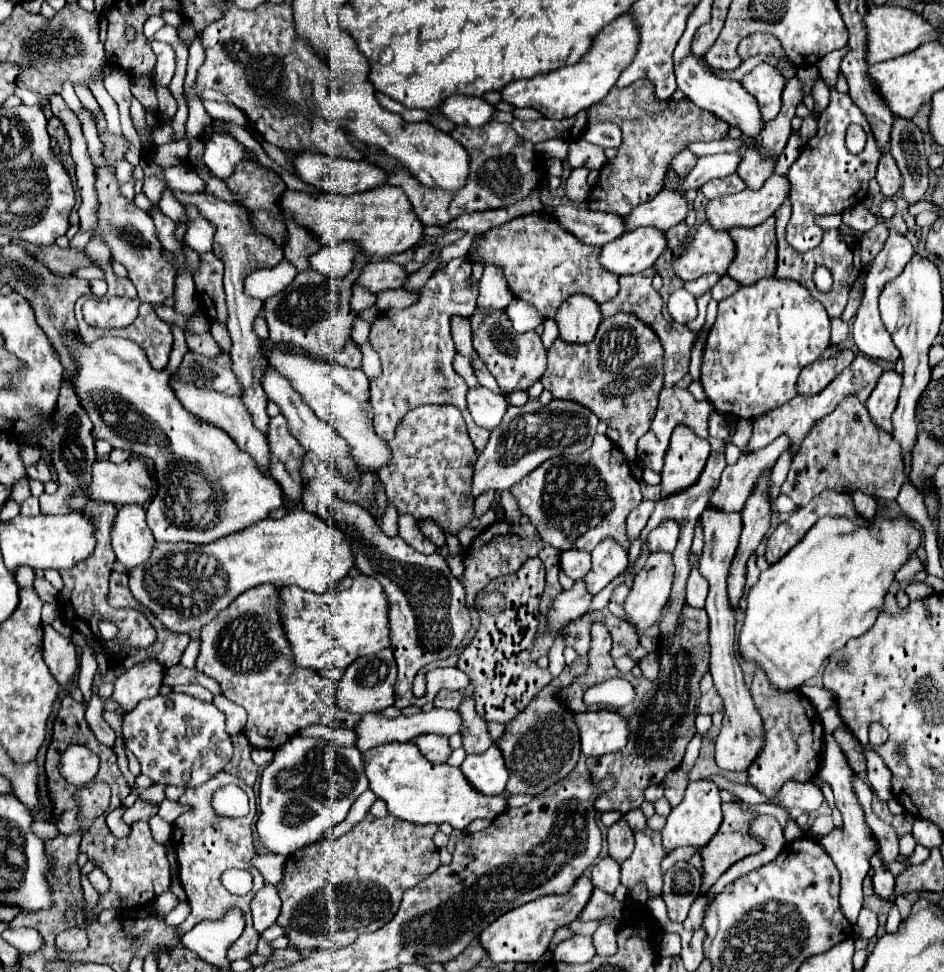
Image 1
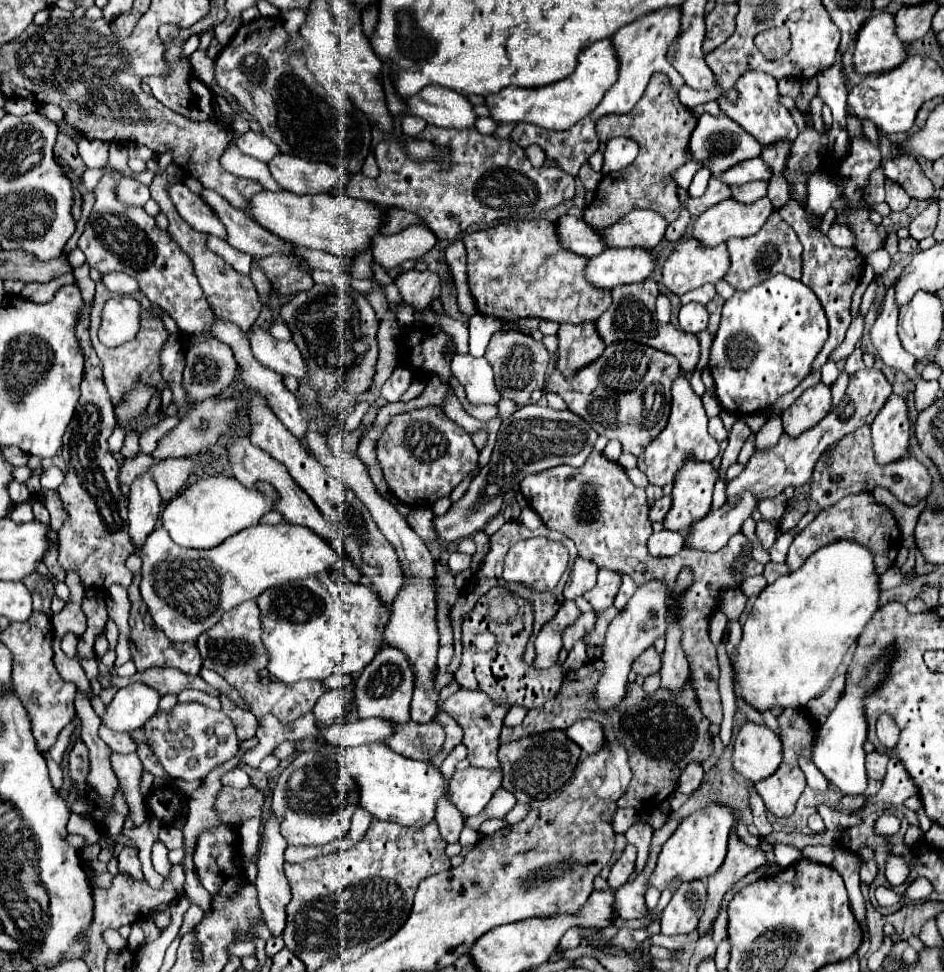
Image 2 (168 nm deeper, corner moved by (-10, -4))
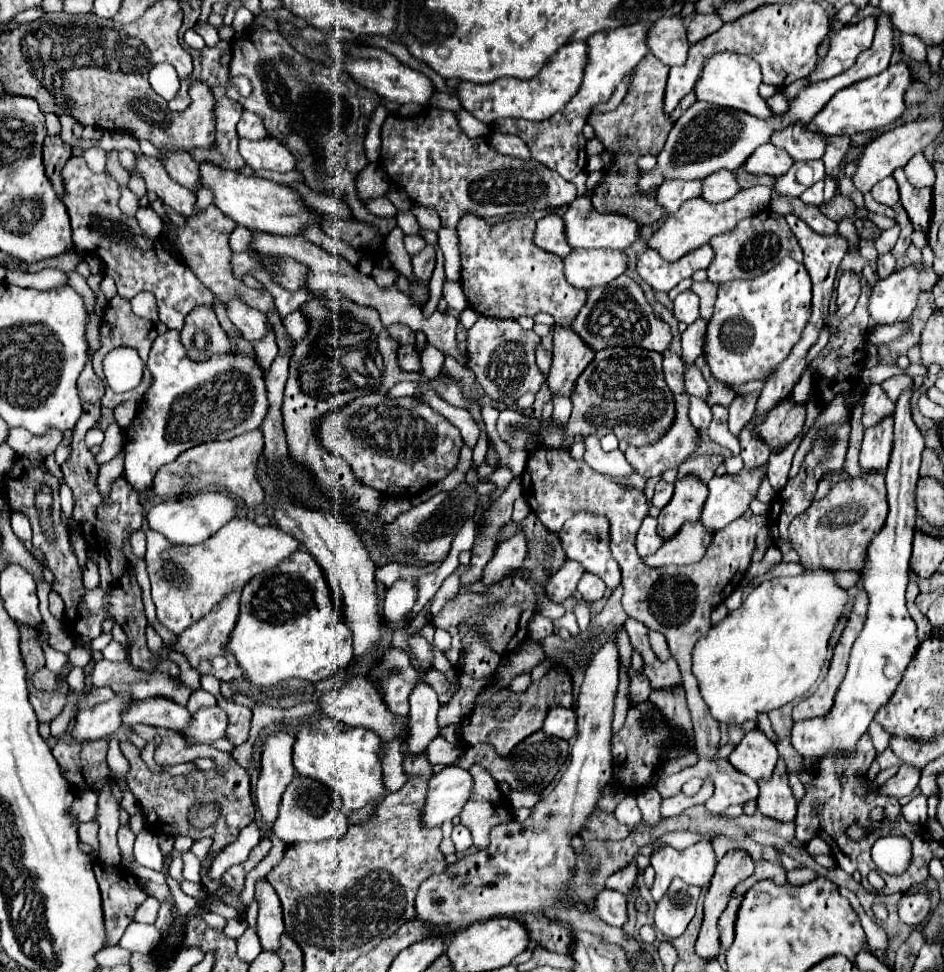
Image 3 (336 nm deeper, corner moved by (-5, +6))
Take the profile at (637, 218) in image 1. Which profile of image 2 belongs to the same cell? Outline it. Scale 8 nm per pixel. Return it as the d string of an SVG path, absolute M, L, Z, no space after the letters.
M635 209L619 223L599 229L599 233L605 235L607 247L655 247L663 237L667 229L667 219L651 209Z

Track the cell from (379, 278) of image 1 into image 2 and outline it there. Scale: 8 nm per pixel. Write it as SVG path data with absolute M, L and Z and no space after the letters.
M403 271L395 277L395 285L401 293L401 299L415 309L429 307L439 295L439 277L433 271Z

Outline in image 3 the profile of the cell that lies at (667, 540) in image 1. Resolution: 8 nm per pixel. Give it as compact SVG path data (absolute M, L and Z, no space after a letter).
M646 517L638 529L638 535L636 535L636 549L638 549L638 555L640 557L646 557L646 555L652 555L658 551L658 547L662 545L664 541L658 539L658 533L656 533L656 519L654 517Z

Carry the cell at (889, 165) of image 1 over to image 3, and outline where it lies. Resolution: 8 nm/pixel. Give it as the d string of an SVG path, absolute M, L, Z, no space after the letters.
M886 177L884 181L880 181L878 185L874 185L874 189L870 193L882 205L892 207L894 203L898 203L898 185L896 185L894 177Z

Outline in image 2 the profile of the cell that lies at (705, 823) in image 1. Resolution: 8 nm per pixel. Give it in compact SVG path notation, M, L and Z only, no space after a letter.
M707 803L703 809L685 817L679 823L677 831L661 847L657 865L647 881L647 887L657 887L659 891L663 891L665 887L671 887L673 877L693 881L693 879L707 879L709 875L713 875L725 859L727 837L731 827L733 827L733 809L725 803Z

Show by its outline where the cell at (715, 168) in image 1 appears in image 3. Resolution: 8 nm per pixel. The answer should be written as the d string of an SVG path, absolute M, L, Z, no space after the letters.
M772 143L760 145L746 161L744 169L754 175L770 175L770 177L780 177L784 175L790 167L794 165L792 157L784 151L774 147Z

